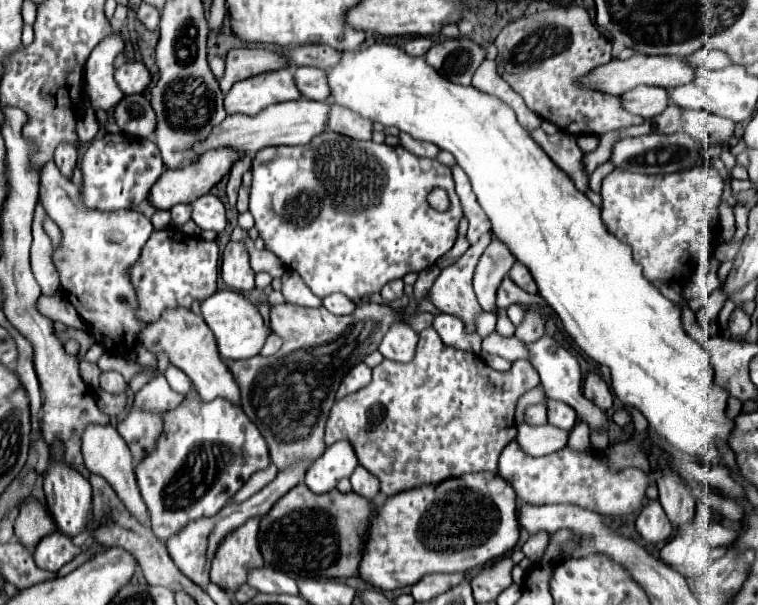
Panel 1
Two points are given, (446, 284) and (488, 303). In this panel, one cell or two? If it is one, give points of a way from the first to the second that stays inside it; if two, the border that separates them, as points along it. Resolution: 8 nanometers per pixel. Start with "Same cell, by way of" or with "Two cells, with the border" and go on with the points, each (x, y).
Two cells, with the border (484, 312), (484, 309), (480, 308), (477, 301), (472, 280), (481, 255), (483, 255), (485, 249), (494, 238)

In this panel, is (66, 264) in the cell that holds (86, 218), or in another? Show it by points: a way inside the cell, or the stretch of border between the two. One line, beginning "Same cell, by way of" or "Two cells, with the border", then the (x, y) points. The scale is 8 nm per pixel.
Same cell, by way of (71, 262)

